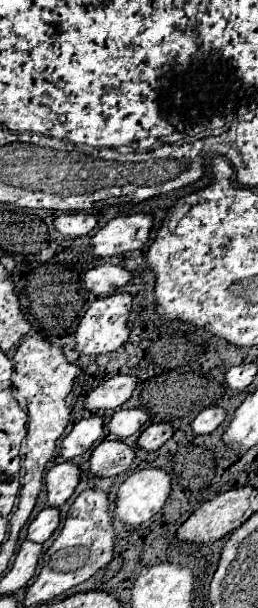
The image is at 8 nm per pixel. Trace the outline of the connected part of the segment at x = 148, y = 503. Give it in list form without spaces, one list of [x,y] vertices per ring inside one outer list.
[[[146,468],[130,474],[118,488],[114,518],[122,524],[142,524],[150,520],[170,494],[170,474],[160,468]]]

